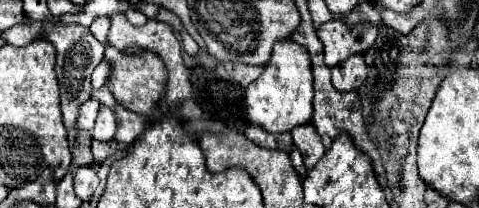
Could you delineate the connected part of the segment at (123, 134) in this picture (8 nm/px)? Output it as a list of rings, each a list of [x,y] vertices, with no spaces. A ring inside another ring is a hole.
[[[117,105],[113,109],[113,113],[117,117],[117,135],[115,135],[115,139],[125,143],[125,145],[131,145],[133,141],[137,141],[137,137],[147,127],[147,119],[129,111],[129,109],[125,109],[125,107],[121,107],[121,105]]]

